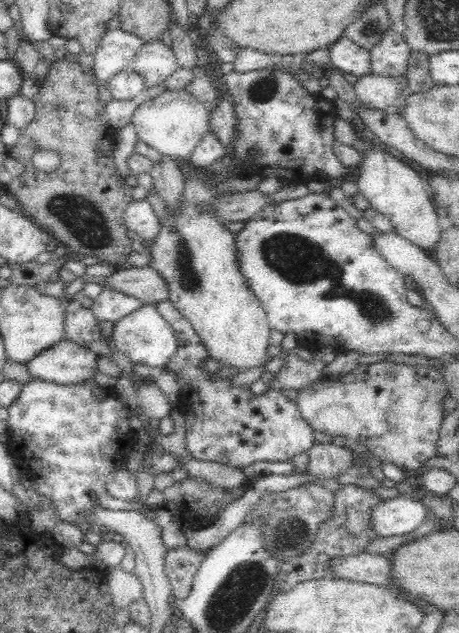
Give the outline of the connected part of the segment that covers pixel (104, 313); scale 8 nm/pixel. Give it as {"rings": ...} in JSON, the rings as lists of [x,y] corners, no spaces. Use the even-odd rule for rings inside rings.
{"rings":[[[103,288],[93,300],[91,309],[98,323],[111,322],[114,326],[142,305],[143,302],[133,296]]]}

